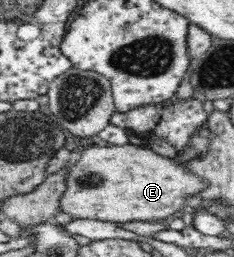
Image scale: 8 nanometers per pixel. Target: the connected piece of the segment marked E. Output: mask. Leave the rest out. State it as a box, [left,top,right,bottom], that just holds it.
[59,145,205,223]

